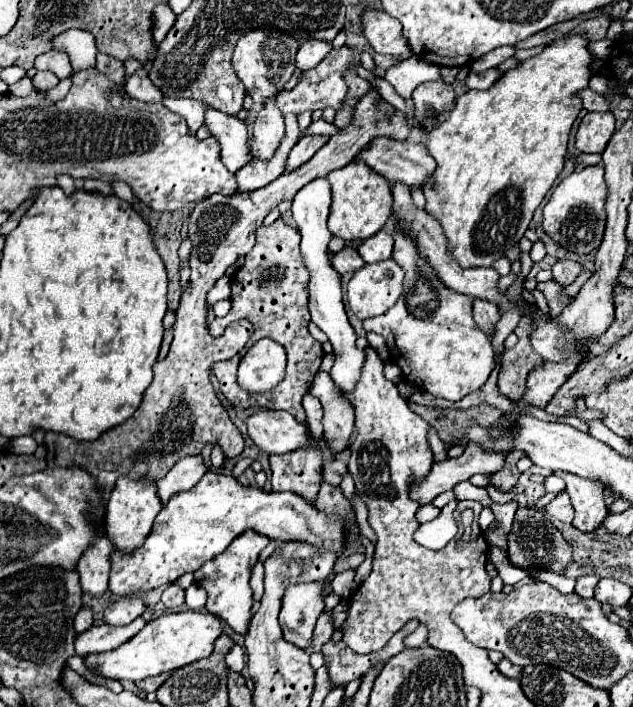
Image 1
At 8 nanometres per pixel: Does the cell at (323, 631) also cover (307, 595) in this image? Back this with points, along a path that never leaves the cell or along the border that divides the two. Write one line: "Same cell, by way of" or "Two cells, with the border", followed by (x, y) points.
Two cells, with the border (310, 650), (311, 639), (313, 636), (313, 631), (316, 622), (318, 621), (320, 614), (322, 614), (322, 612), (325, 609)

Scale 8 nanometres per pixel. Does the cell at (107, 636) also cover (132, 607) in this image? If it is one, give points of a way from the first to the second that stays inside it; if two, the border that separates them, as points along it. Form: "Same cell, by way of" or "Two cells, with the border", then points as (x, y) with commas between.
Two cells, with the border (104, 623), (109, 624), (113, 627), (128, 626), (128, 624), (131, 624), (134, 620), (136, 620), (136, 618), (142, 616)

